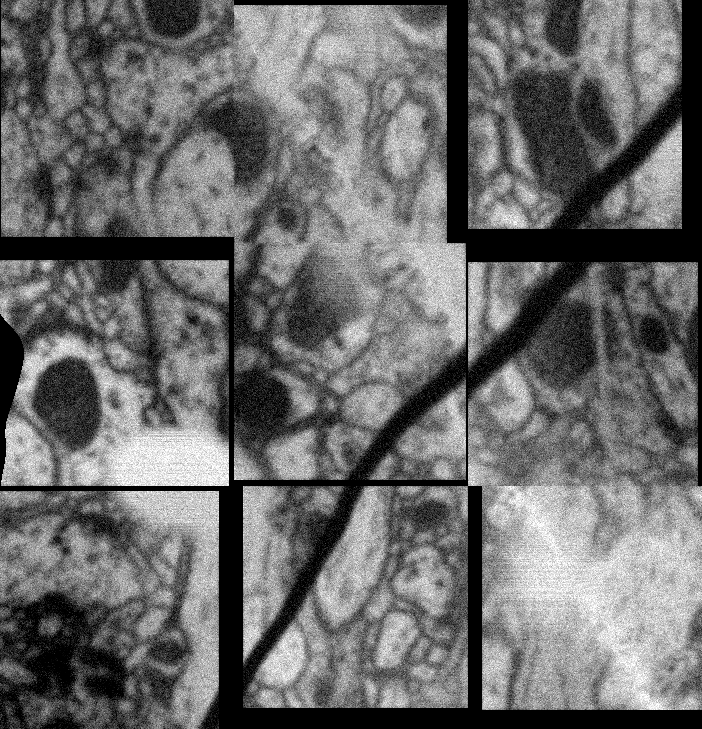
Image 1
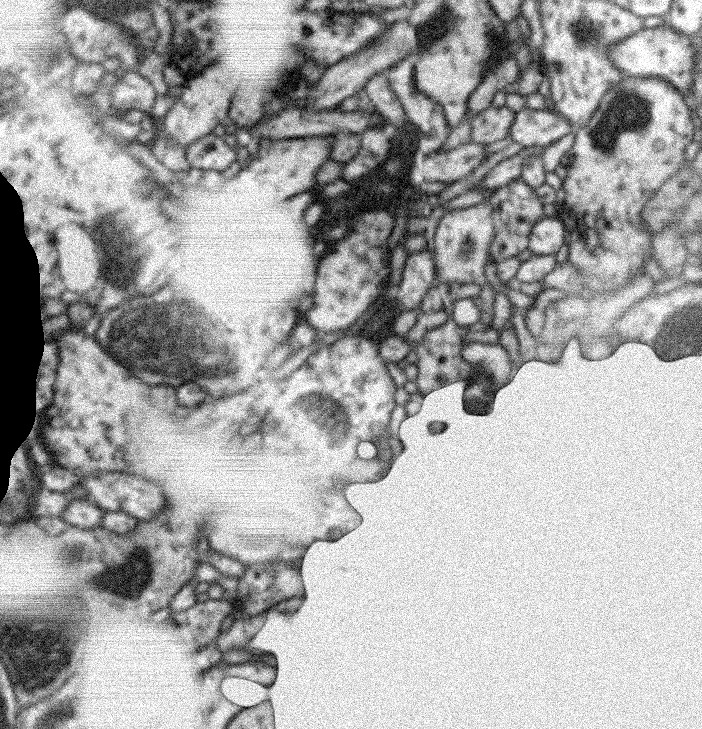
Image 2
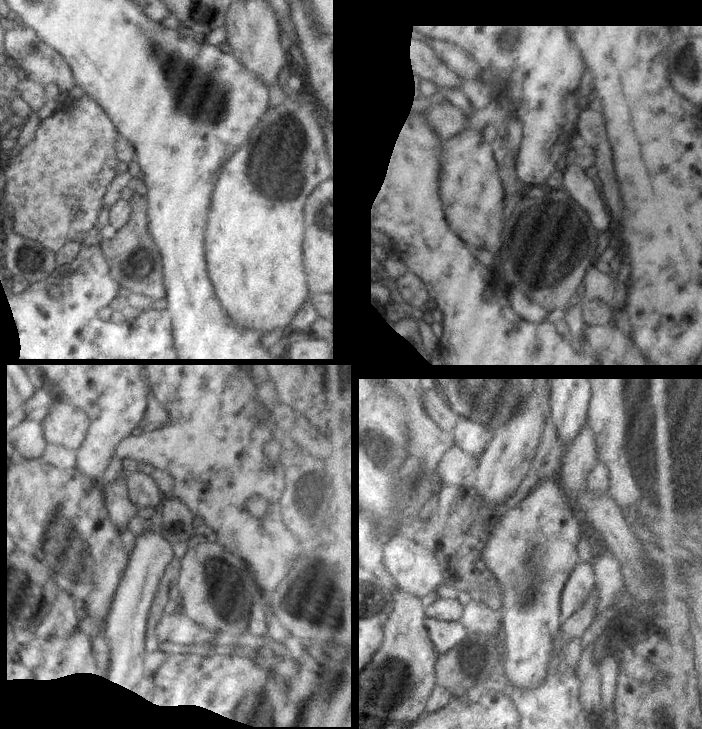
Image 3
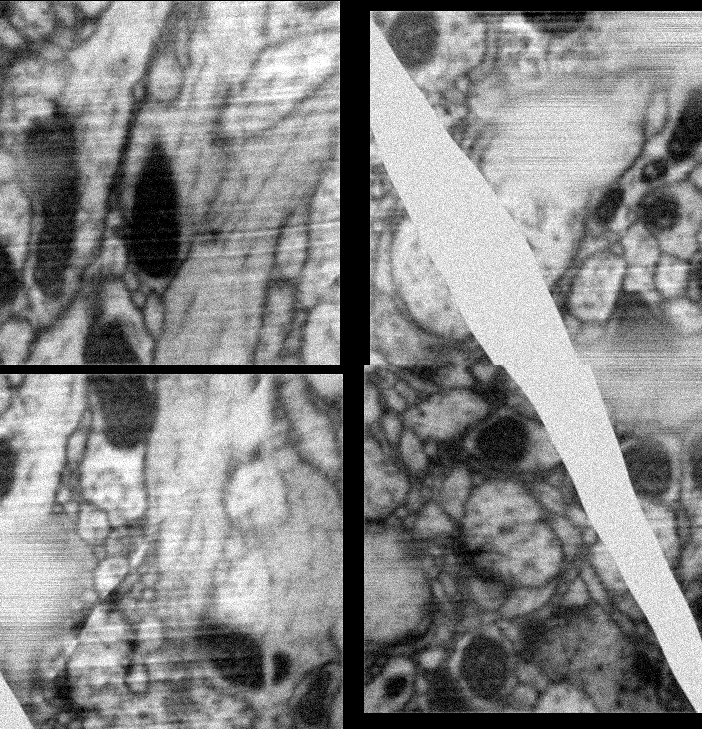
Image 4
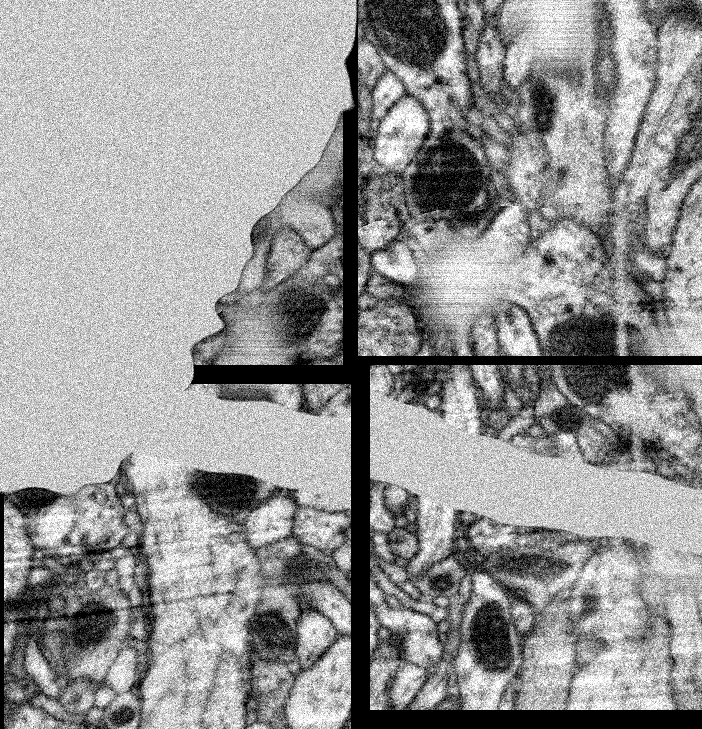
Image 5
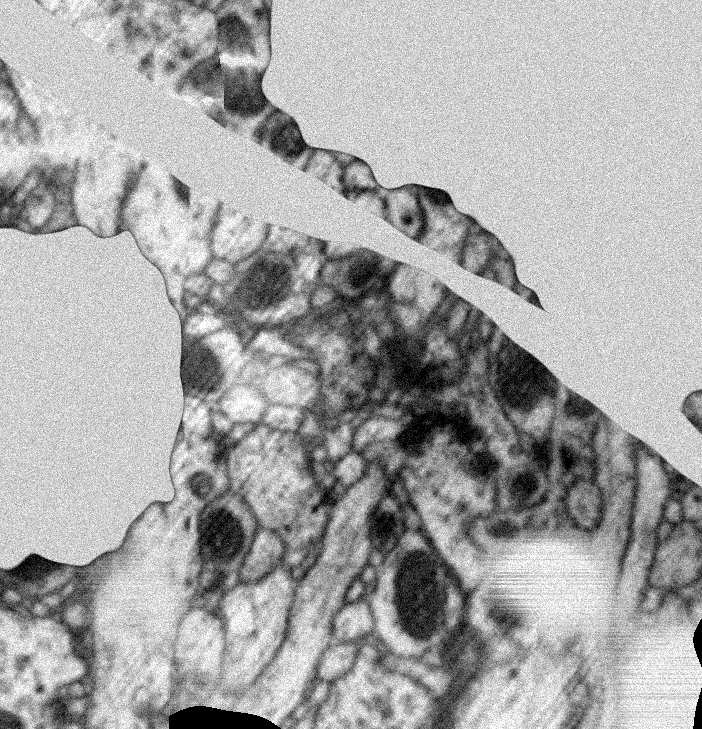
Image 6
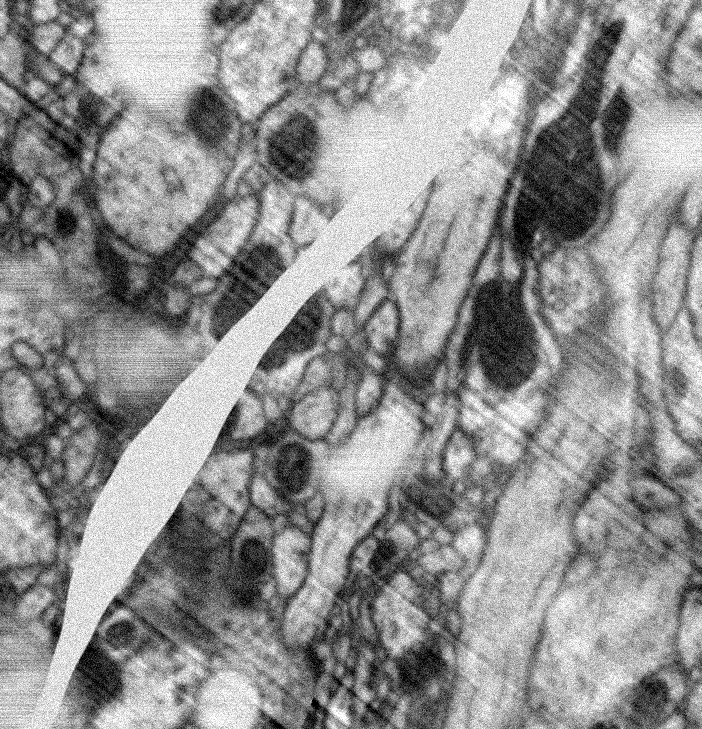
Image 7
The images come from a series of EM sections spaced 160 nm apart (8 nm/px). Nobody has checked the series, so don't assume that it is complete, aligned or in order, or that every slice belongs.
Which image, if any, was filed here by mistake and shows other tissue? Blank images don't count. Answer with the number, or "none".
2

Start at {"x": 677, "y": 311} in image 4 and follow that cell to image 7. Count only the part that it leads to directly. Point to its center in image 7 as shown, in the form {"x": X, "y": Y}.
{"x": 344, "y": 282}

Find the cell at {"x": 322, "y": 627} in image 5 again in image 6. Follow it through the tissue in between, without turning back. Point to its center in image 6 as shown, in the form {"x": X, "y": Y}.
{"x": 267, "y": 551}

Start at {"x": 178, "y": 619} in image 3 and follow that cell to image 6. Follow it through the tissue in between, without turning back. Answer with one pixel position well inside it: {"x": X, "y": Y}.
{"x": 353, "y": 620}

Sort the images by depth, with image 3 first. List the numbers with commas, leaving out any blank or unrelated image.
3, 6, 5, 1, 7, 4

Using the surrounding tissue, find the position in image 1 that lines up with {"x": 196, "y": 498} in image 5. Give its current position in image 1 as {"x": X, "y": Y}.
{"x": 242, "y": 420}

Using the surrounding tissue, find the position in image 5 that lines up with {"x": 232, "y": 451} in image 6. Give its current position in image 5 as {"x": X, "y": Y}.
{"x": 276, "y": 567}

